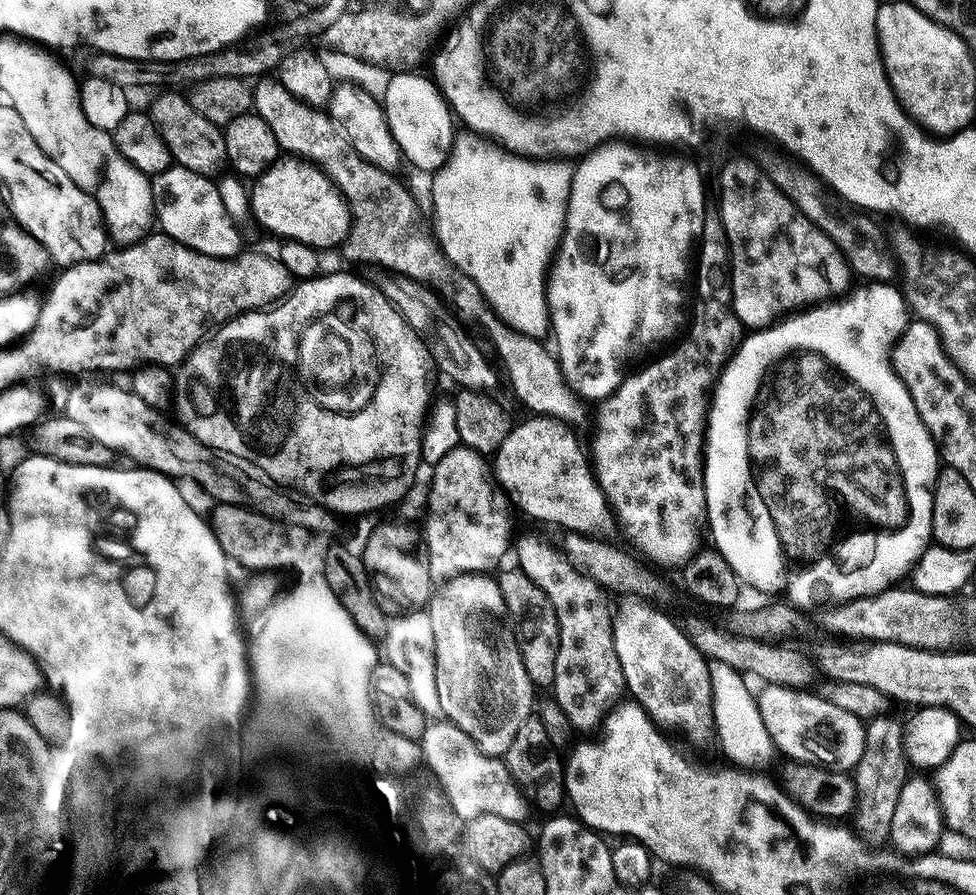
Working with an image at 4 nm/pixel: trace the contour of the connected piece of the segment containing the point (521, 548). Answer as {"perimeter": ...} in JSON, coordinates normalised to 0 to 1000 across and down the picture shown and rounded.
{"perimeter":[[[537,599],[528,604],[528,629],[534,639],[551,654],[564,668],[574,696],[574,717],[572,721],[574,734],[570,737],[570,756],[566,760],[566,769],[570,772],[569,785],[578,796],[585,812],[614,815],[620,808],[621,801],[636,785],[635,777],[640,777],[641,768],[637,744],[631,734],[630,715],[627,702],[629,698],[629,679],[623,676],[624,663],[601,642],[594,638],[587,627],[576,620],[575,613],[560,608],[553,599]]]}

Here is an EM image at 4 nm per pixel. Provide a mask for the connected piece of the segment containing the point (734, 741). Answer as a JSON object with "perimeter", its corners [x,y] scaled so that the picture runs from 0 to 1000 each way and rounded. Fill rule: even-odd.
{"perimeter":[[[725,737],[727,766],[730,768],[730,792],[734,807],[736,831],[747,845],[753,857],[763,860],[783,860],[793,846],[793,832],[781,807],[779,788],[773,773],[766,770],[763,752],[757,751],[744,740]]]}

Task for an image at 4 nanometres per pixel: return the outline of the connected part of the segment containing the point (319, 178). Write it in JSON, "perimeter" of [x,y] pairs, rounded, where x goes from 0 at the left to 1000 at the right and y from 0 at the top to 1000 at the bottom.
{"perimeter":[[[288,177],[276,183],[270,191],[261,198],[262,207],[257,207],[256,222],[258,238],[275,259],[288,266],[298,266],[320,277],[333,279],[351,274],[361,256],[362,238],[357,223],[345,209],[343,202],[332,192],[332,189],[313,177]]]}

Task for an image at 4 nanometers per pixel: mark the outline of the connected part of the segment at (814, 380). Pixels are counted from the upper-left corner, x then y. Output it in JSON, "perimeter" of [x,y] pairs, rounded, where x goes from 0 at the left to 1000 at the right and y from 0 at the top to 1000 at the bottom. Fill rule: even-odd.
{"perimeter":[[[893,315],[885,320],[889,322],[876,321],[864,333],[832,342],[827,346],[817,347],[815,351],[808,352],[806,355],[800,356],[786,366],[781,366],[763,374],[758,383],[758,388],[750,396],[748,403],[739,417],[738,423],[735,426],[732,435],[725,460],[721,513],[721,546],[723,547],[723,568],[725,570],[723,590],[726,596],[730,593],[731,604],[728,603],[728,607],[732,609],[734,616],[740,619],[740,623],[744,623],[744,628],[748,628],[752,641],[756,641],[758,649],[765,654],[765,656],[767,653],[768,656],[776,657],[779,661],[803,661],[802,669],[814,679],[829,682],[828,679],[840,679],[843,675],[848,675],[846,677],[858,677],[866,675],[870,670],[883,669],[884,666],[893,666],[900,664],[902,660],[908,660],[909,657],[921,654],[925,649],[922,647],[925,644],[927,647],[933,640],[941,628],[941,623],[953,611],[953,604],[955,603],[955,571],[957,570],[955,544],[959,542],[959,531],[964,525],[965,515],[962,505],[959,503],[959,495],[955,493],[955,486],[949,480],[949,476],[936,454],[936,445],[932,445],[928,431],[919,422],[918,415],[914,412],[912,390],[928,369],[928,362],[926,362],[928,336],[925,325],[920,324],[919,318],[917,322],[916,318],[917,316],[914,315]]]}

